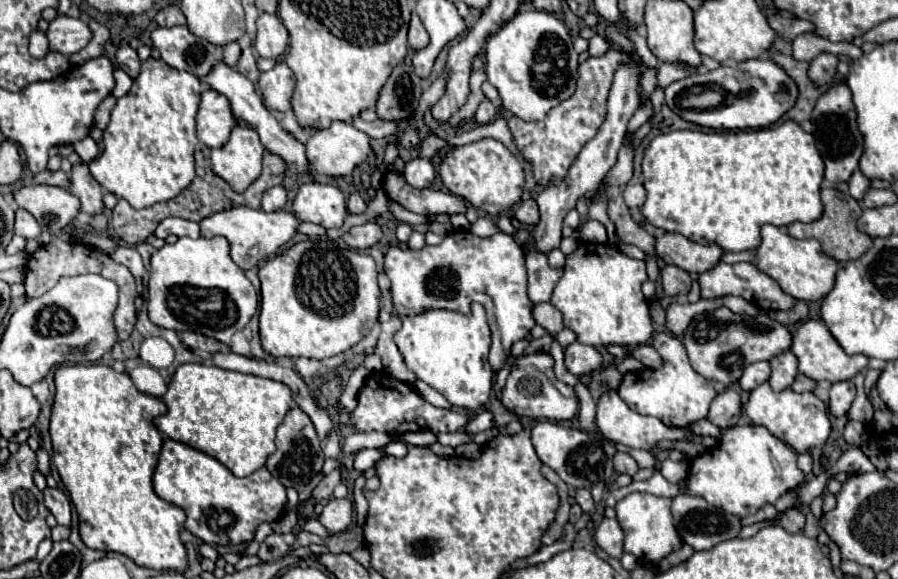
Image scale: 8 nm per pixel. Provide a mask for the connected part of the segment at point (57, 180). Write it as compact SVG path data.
M44 169L44 171L40 171L40 173L34 175L34 183L58 185L58 187L68 189L68 177L66 177L64 171L50 171L50 169Z

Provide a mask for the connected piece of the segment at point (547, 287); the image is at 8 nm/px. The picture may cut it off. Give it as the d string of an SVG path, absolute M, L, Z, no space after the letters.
M526 243L526 269L528 269L528 297L532 303L550 301L550 295L562 275L562 269L552 269L546 255Z

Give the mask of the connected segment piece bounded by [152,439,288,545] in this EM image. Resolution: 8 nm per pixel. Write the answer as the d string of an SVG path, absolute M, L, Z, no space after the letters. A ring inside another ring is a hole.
M164 439L152 483L154 483L154 491L158 497L178 505L186 513L184 529L188 529L192 535L196 535L198 539L202 539L204 543L210 543L210 545L212 543L214 545L228 545L228 543L238 545L238 543L252 541L256 527L264 521L276 521L284 513L286 503L288 503L286 487L266 467L260 467L258 471L254 471L248 477L236 477L214 457L210 457L194 447L188 447L184 443L172 441L172 439Z

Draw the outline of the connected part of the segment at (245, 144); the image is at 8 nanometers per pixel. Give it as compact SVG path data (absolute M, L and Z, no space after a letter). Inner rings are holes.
M236 125L226 145L212 149L212 169L222 179L228 179L236 191L244 191L244 187L248 187L248 183L260 175L262 153L264 145L260 143L256 131Z

